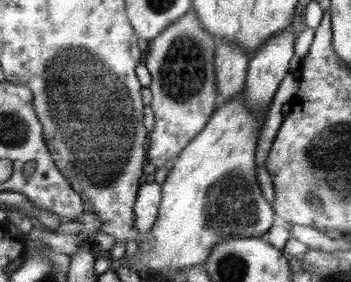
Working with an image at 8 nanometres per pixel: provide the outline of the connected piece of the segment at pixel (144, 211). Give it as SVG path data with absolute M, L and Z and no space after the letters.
M159 167L155 172L155 182L144 183L139 188L134 204L134 213L135 227L141 234L147 234L157 219L161 204L161 186L167 174L168 169L166 167Z

